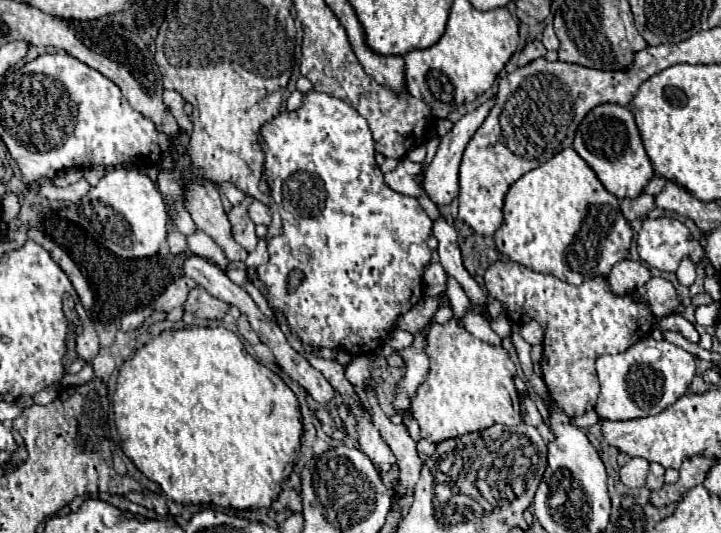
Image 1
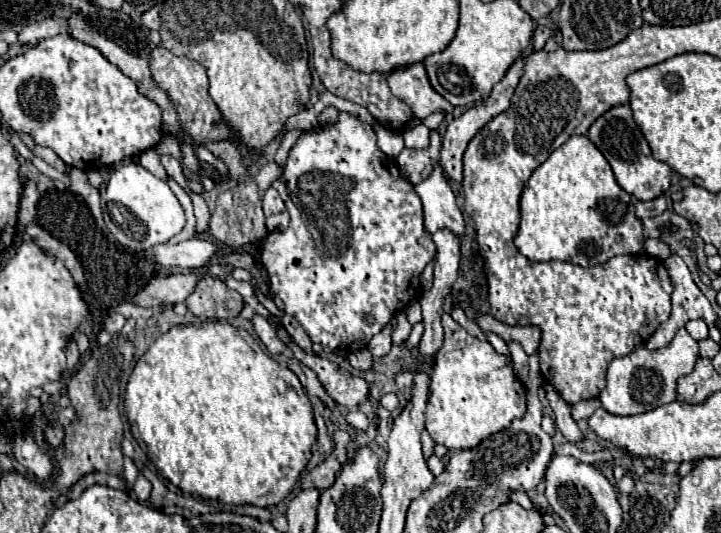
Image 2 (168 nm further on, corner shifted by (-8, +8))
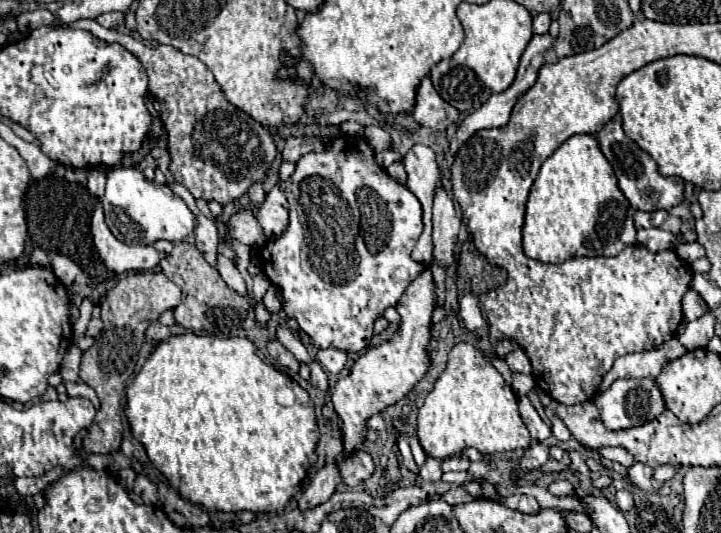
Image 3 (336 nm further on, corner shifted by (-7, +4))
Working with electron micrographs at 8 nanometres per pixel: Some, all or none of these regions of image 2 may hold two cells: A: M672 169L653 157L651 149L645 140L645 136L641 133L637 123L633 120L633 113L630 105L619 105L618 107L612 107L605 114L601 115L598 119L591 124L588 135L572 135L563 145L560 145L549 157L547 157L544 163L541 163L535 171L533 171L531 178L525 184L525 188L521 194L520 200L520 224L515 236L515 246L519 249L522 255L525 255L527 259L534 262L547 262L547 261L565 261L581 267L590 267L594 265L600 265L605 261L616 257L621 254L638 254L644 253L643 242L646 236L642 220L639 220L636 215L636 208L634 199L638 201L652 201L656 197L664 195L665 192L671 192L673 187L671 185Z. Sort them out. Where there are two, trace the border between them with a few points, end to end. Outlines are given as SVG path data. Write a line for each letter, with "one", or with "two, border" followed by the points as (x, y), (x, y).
A: two, border (588, 135), (588, 138), (611, 167), (614, 179), (633, 199)

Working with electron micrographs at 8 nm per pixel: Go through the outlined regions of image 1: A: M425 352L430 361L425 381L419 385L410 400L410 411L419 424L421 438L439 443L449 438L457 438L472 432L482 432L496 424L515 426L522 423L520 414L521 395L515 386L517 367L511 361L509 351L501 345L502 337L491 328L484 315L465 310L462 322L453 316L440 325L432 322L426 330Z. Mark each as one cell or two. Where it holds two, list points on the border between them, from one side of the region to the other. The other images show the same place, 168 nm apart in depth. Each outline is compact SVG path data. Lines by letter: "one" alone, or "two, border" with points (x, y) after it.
A: two, border (462, 322), (473, 335), (482, 340), (500, 344)

